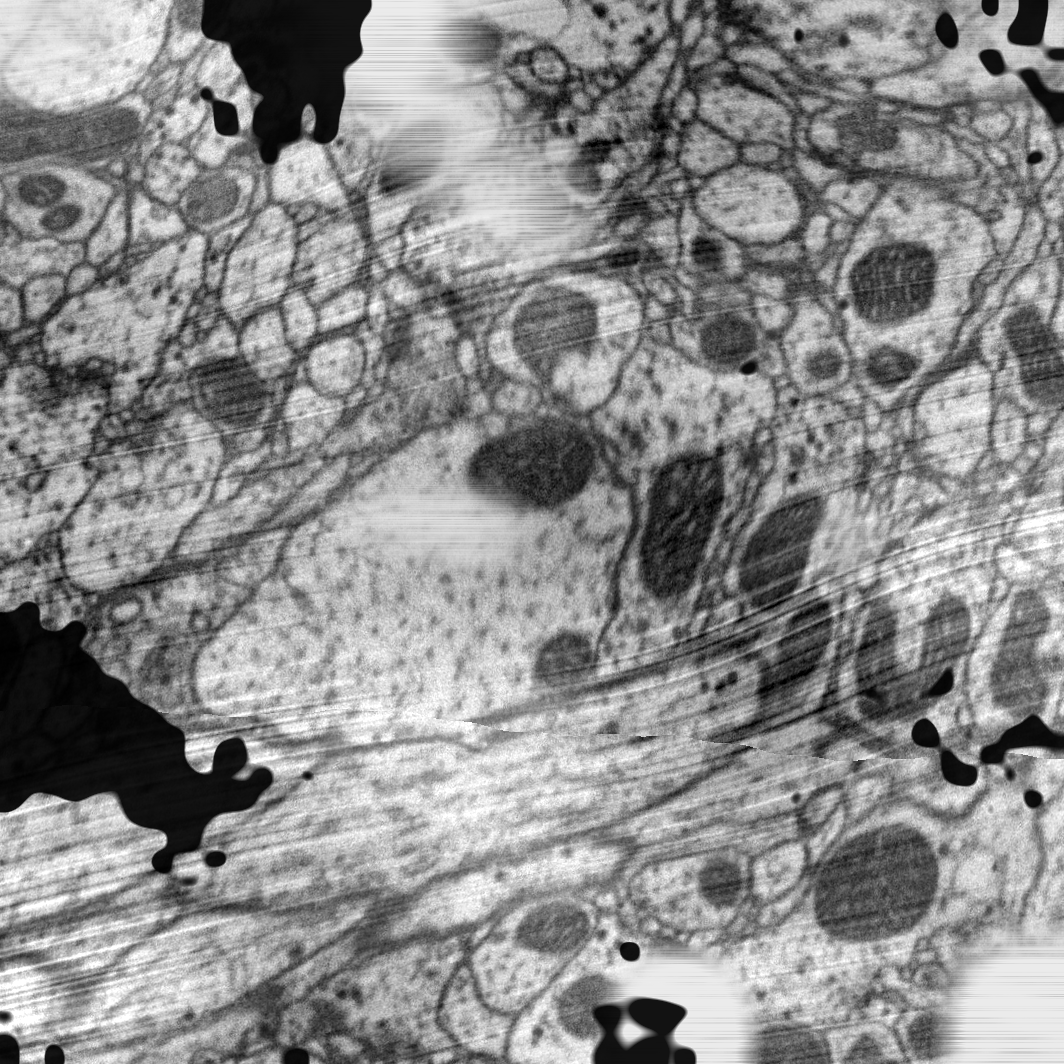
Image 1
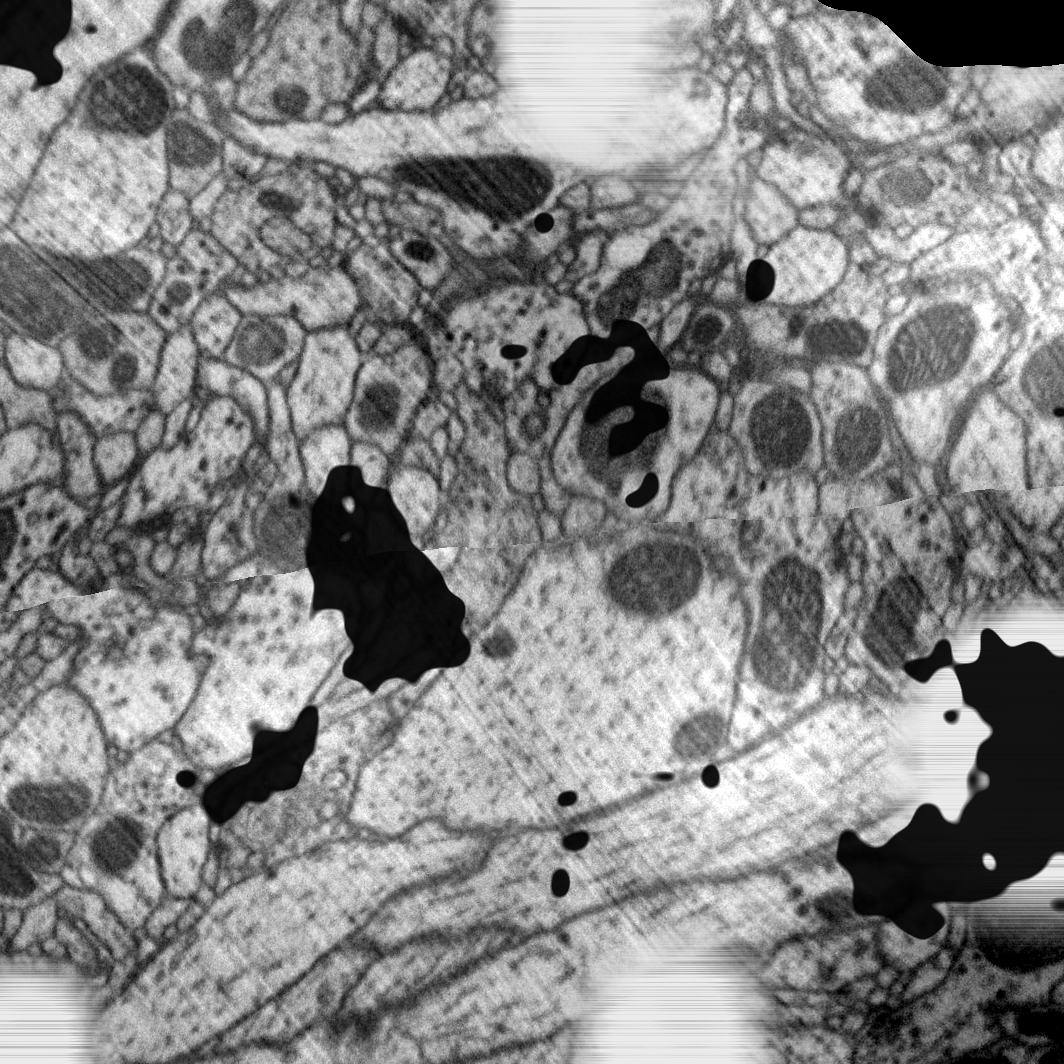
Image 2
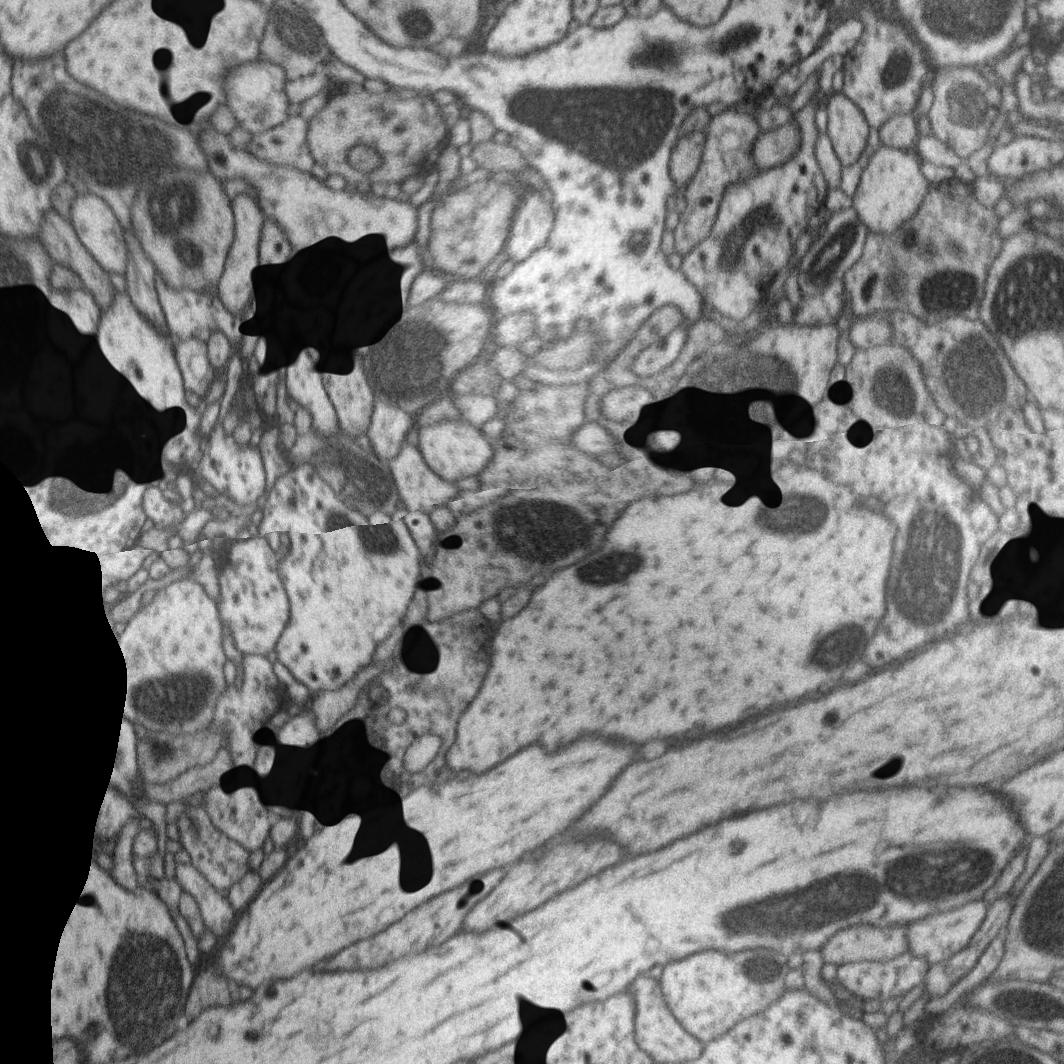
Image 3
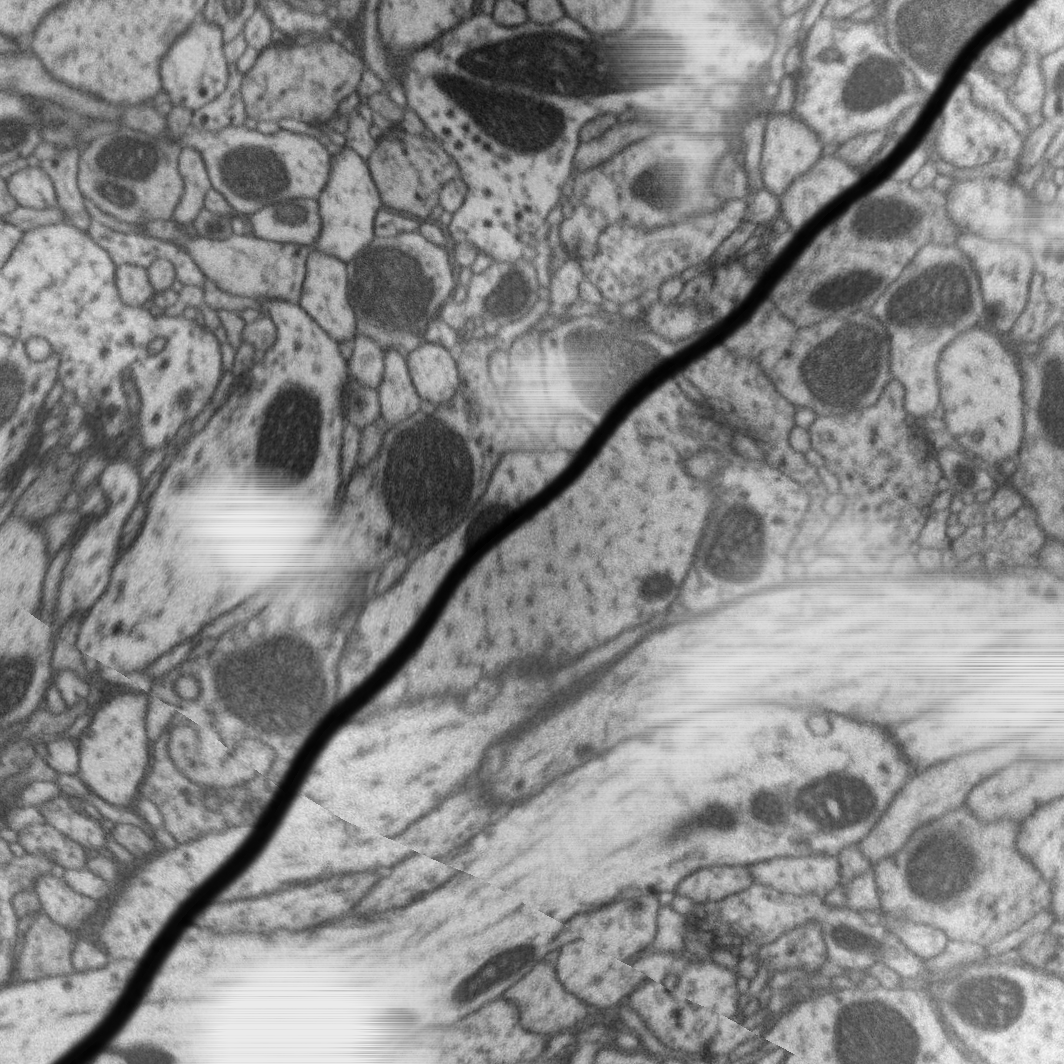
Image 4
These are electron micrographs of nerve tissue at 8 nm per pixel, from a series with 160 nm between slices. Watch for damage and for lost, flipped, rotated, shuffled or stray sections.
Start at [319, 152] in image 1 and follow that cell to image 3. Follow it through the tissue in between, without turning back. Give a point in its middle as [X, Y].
[310, 218]

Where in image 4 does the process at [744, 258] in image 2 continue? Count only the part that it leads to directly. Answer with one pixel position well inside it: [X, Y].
[754, 130]

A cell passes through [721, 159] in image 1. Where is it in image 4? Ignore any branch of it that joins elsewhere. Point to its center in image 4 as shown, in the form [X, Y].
[791, 150]

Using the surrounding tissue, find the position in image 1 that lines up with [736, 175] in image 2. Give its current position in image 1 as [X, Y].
[668, 86]

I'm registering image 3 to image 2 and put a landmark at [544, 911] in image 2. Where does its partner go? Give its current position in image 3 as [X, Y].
[636, 852]

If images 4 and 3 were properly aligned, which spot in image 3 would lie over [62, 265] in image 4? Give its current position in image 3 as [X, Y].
[139, 338]

